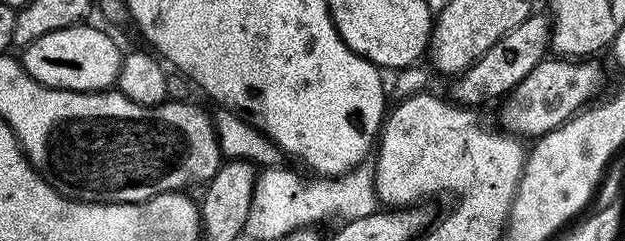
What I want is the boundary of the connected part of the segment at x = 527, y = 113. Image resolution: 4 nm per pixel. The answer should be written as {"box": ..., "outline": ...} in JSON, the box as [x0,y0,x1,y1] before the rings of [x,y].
{"box":[499,57,604,141],"outline":[[[568,57],[544,58],[534,69],[530,69],[530,74],[522,77],[515,89],[508,92],[502,105],[504,108],[500,111],[499,126],[505,132],[528,141],[535,141],[541,135],[561,127],[601,94],[604,71],[592,62],[596,61],[573,61]]]}

